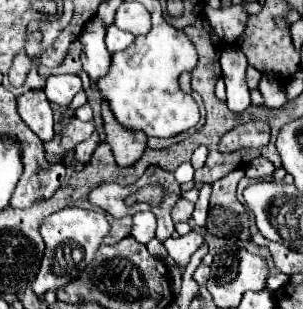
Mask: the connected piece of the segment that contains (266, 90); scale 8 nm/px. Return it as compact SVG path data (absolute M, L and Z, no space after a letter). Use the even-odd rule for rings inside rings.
M264 73L260 83L258 83L258 91L264 97L264 105L274 109L274 107L282 107L286 103L286 89L284 83L278 81L276 77L270 77L270 73Z

